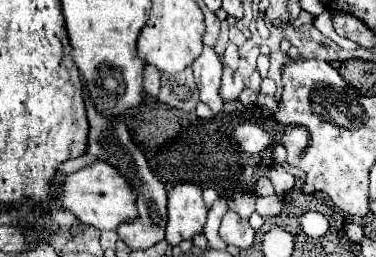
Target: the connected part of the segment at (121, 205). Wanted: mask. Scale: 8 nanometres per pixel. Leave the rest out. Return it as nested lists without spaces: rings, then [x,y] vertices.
[[[95,161],[91,165],[85,165],[77,173],[71,173],[65,177],[63,183],[55,187],[57,203],[65,209],[69,209],[81,223],[97,227],[97,229],[117,229],[119,223],[133,219],[137,215],[133,207],[133,189],[129,189],[129,183],[105,161]]]

